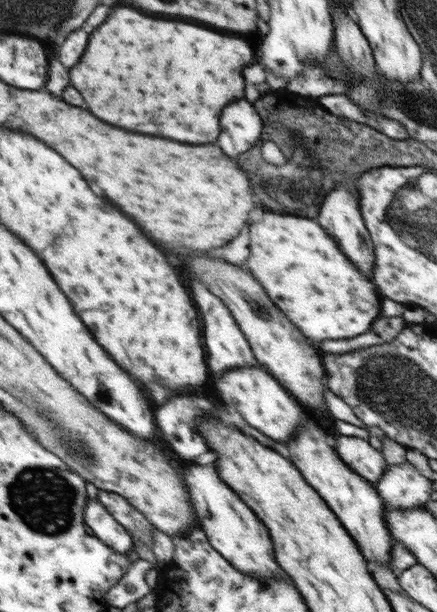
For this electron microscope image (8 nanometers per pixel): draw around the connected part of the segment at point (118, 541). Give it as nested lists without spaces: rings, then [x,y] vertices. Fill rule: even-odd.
[[[97,499],[87,502],[84,515],[85,524],[92,529],[93,535],[101,539],[110,550],[127,554],[132,549],[134,543],[131,535]]]

